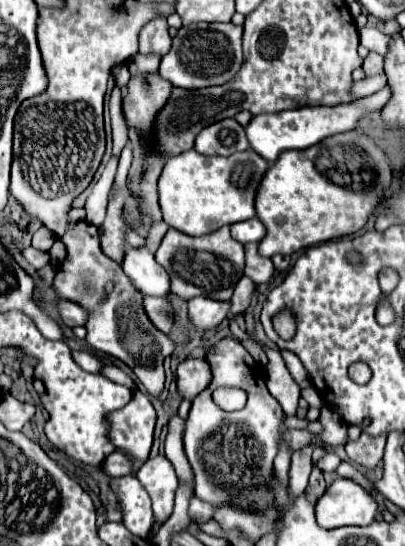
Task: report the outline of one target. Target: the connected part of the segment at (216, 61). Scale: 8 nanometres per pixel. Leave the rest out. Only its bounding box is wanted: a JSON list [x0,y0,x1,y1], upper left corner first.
[160,23,242,89]

